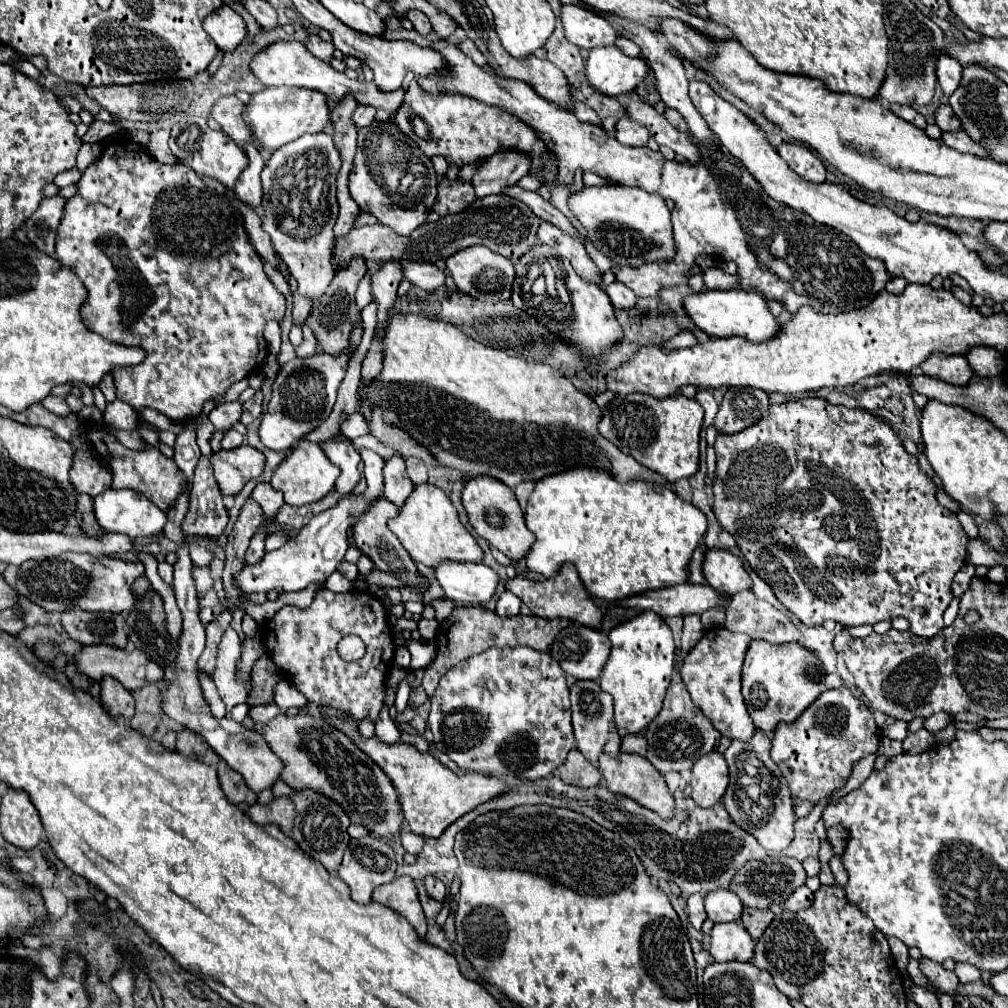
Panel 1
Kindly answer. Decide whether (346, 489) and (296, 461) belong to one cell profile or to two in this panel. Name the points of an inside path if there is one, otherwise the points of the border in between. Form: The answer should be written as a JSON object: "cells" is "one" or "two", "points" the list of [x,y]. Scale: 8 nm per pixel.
{"cells":"two","points":[[320,443],[327,458],[340,468],[340,476],[337,478],[334,491]]}

